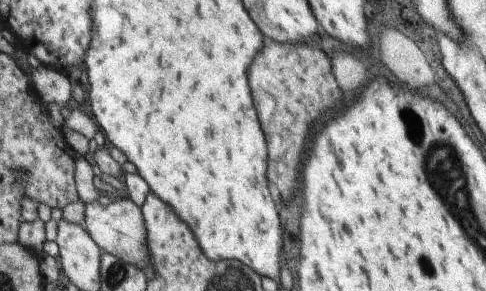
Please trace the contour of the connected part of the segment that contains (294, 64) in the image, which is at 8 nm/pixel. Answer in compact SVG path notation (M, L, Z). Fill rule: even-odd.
M263 37L259 53L253 57L247 79L257 119L267 143L267 179L279 189L283 197L291 195L297 177L299 157L303 153L303 139L309 123L327 107L341 99L341 91L331 75L331 63L317 43L277 43Z

